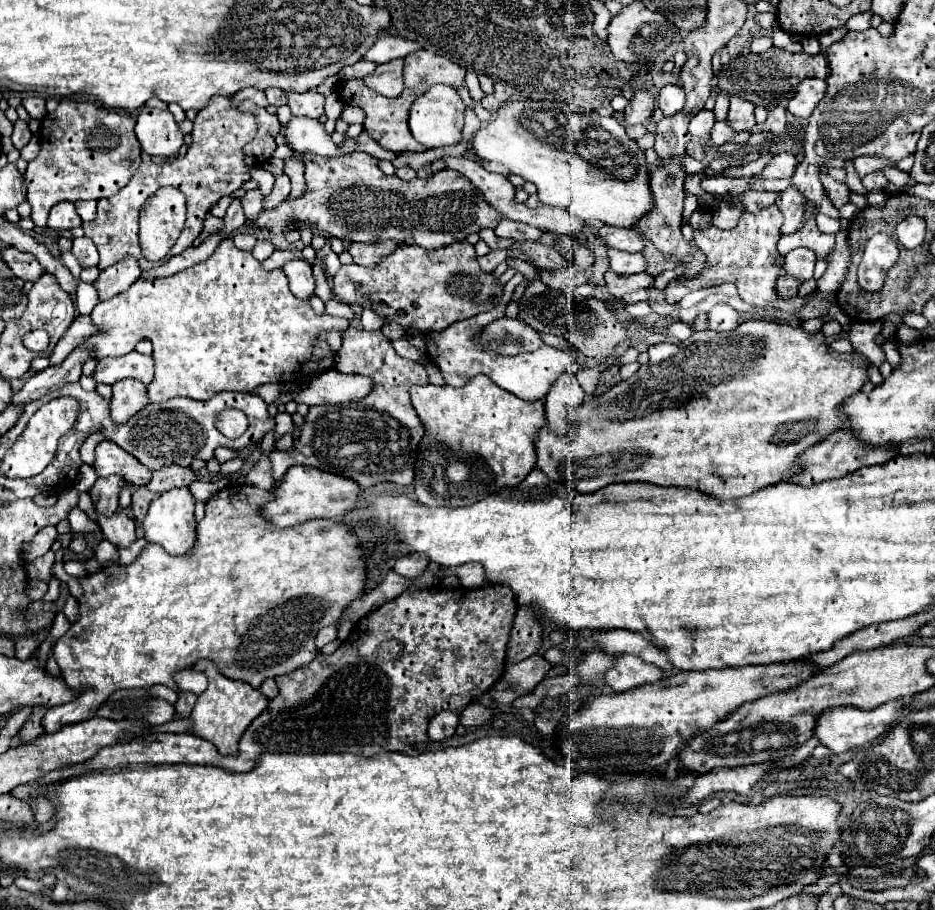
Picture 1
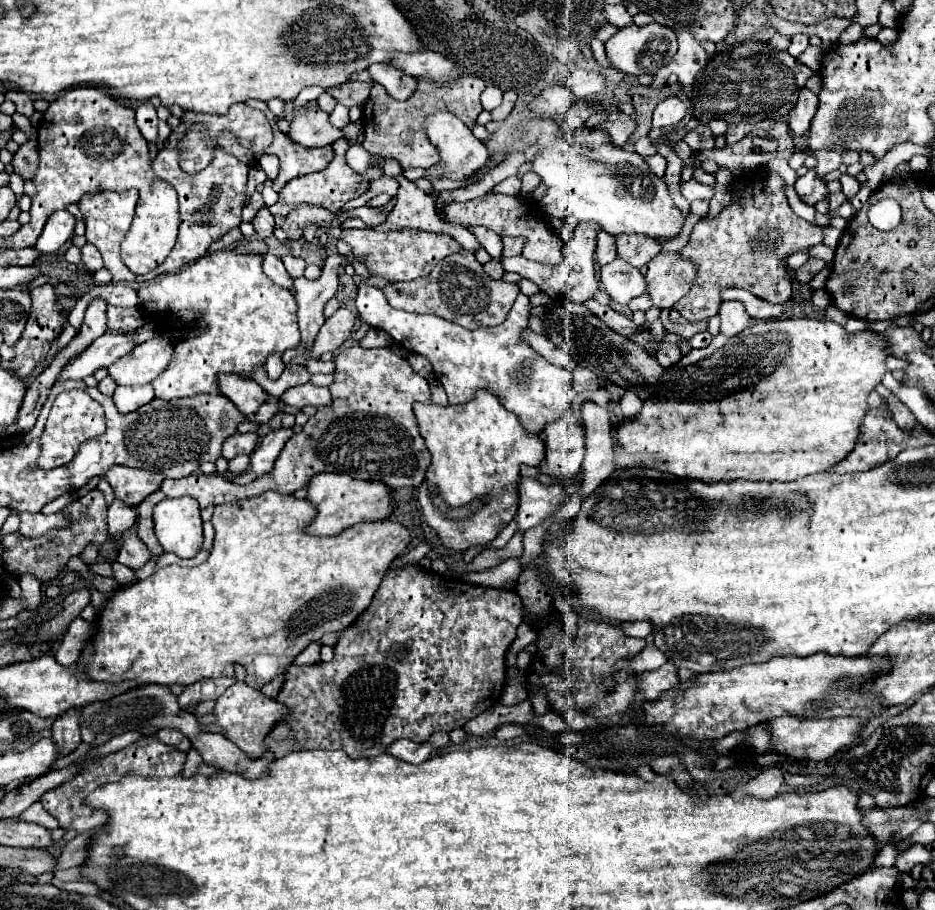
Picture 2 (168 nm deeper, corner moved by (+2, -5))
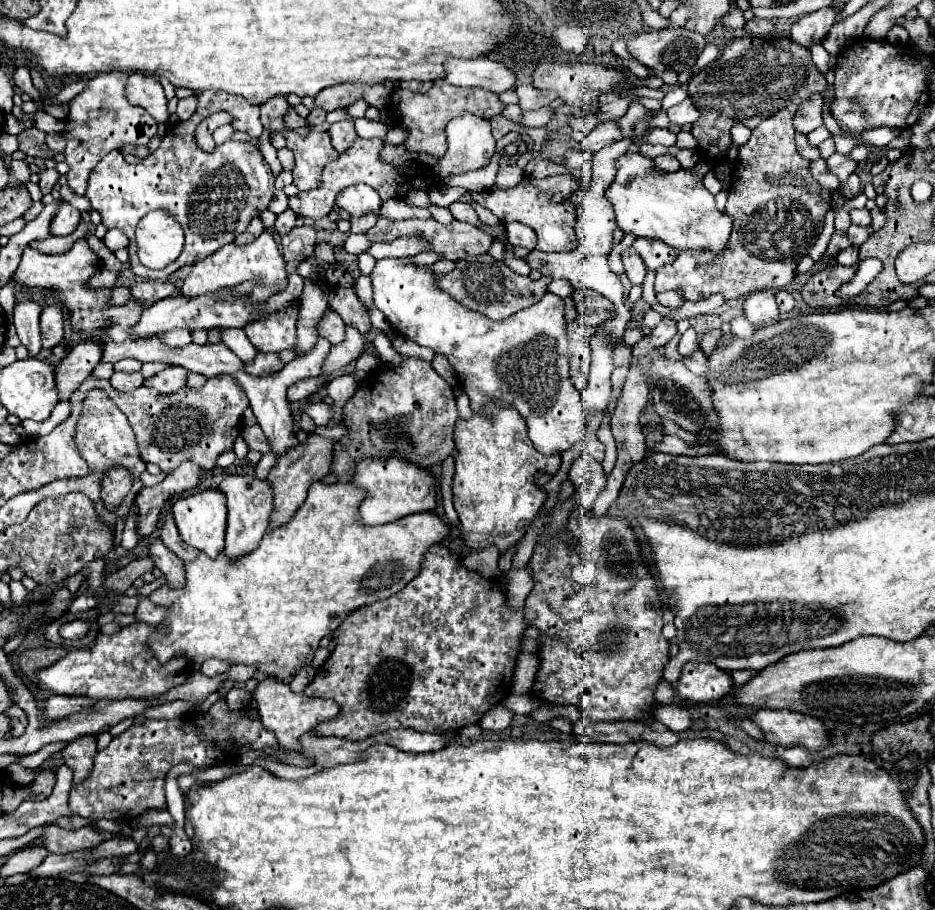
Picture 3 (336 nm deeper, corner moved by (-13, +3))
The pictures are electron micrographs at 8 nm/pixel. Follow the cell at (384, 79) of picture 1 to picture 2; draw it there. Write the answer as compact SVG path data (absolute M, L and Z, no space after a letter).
M353 81L353 83L343 83L343 85L339 85L337 89L331 91L331 95L333 95L339 103L343 103L345 107L353 107L353 105L359 105L359 107L361 107L361 105L369 99L371 87L373 87L373 81L369 81L369 83Z

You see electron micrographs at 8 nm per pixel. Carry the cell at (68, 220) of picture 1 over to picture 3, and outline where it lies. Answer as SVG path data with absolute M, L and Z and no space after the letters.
M62 201L62 205L58 207L52 223L50 223L50 235L70 235L74 233L74 229L78 227L80 223L80 211L74 209L70 203Z

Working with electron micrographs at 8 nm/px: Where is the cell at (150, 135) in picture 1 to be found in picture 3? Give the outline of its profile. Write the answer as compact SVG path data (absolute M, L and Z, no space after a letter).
M132 73L126 83L126 99L136 107L144 107L158 123L168 121L168 99L164 97L164 89L156 77Z

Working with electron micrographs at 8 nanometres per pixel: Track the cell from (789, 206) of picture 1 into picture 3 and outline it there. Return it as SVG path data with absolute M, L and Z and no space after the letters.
M840 153L830 155L826 161L828 161L828 169L840 179L840 183L844 183L848 179L848 175L854 173L854 169L858 165L858 161L850 159L848 155L840 155Z

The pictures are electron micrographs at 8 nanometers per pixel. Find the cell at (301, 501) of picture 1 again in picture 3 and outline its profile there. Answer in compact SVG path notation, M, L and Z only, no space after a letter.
M364 459L356 467L352 479L368 495L360 505L360 521L364 525L382 525L406 517L410 513L436 509L436 479L428 469L404 463L404 459Z

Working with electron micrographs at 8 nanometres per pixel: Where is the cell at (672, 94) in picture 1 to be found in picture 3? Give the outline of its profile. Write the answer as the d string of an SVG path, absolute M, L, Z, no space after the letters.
M690 99L682 101L682 103L680 103L680 105L676 105L676 107L670 107L666 113L668 113L670 121L672 121L672 123L676 123L676 125L696 123L696 119L700 117L700 113L696 111L696 107L690 103Z

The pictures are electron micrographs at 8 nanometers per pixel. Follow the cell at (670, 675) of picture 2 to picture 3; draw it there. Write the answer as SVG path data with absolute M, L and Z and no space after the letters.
M690 661L684 665L676 689L686 701L720 701L732 691L732 687L734 683L728 671L722 671L712 663Z

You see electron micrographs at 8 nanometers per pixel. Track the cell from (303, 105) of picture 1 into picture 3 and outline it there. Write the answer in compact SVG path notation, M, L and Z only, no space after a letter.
M352 121L334 123L328 133L330 133L330 137L332 137L332 147L334 147L338 153L346 151L346 149L352 145L352 139L358 137L356 131L354 131L354 123L352 123Z

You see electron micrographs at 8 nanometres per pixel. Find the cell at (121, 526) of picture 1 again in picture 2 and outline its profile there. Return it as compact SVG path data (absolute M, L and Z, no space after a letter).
M129 533L119 547L117 561L131 567L131 569L137 569L137 567L145 565L149 561L149 557L151 557L151 553L145 547L145 543L141 543L141 539L137 539L135 533Z

